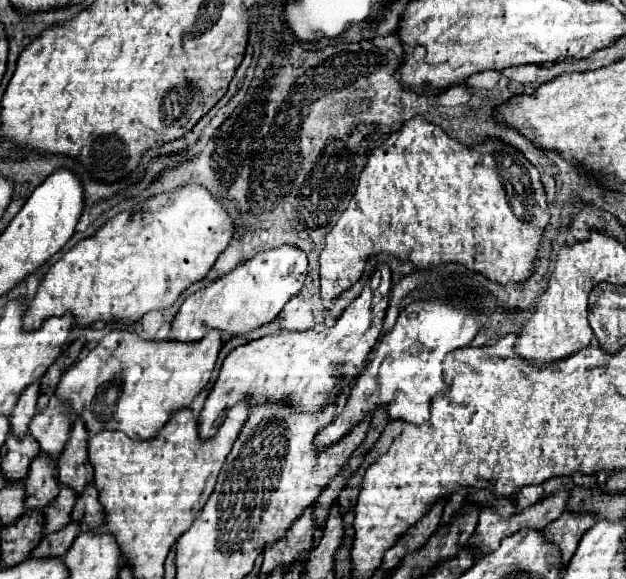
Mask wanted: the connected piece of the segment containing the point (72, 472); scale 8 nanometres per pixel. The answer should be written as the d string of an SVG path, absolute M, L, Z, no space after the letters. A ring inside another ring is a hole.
M80 418L74 420L70 440L66 442L66 448L58 456L56 466L56 478L74 488L78 494L84 490L88 482L92 482L92 466L88 462L86 446L88 446L88 430Z

